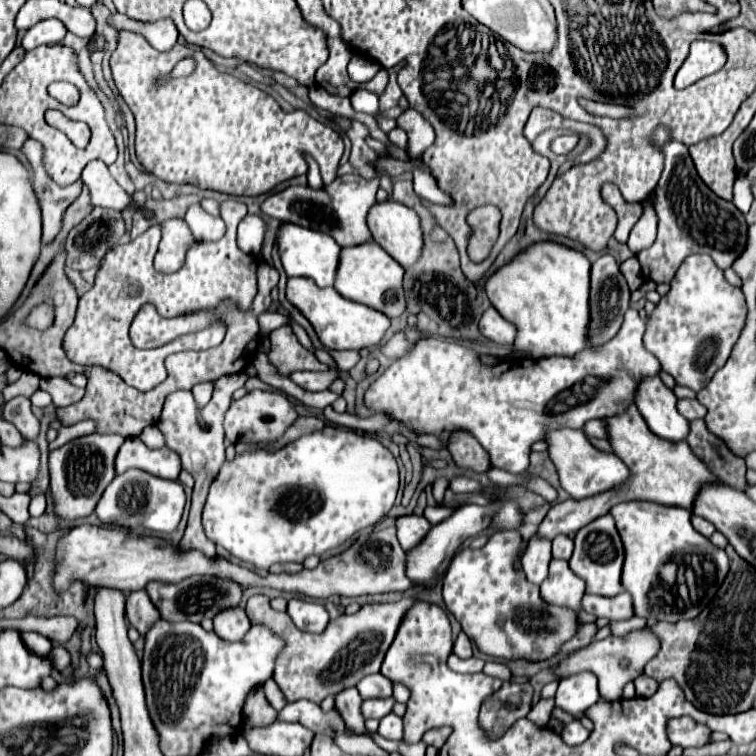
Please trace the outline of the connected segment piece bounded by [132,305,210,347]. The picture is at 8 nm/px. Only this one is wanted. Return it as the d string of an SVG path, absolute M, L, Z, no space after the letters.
M146 305L134 317L134 325L132 325L134 347L160 347L184 333L200 331L208 323L210 323L210 317L206 315L202 317L182 315L174 319L164 319L158 315L158 311L152 305Z

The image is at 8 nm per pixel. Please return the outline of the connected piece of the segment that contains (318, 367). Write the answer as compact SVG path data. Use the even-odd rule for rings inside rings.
M288 325L278 327L270 333L270 351L268 351L270 363L276 367L276 371L284 377L288 377L294 371L326 371L328 365L320 363L314 353L304 349L292 329Z

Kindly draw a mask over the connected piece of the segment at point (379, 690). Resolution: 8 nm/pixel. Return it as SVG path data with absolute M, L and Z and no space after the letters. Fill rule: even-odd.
M382 673L366 675L358 683L358 691L362 699L378 699L378 697L392 697L392 681L386 679Z

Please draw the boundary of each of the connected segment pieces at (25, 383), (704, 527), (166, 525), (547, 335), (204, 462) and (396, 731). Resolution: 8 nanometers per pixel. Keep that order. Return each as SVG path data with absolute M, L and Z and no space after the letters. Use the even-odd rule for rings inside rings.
M24 371L22 377L16 381L16 383L10 383L6 389L4 389L4 399L10 401L18 395L22 397L32 397L32 393L38 389L38 383L40 383L40 377L30 373L30 371Z
M692 515L692 525L694 525L694 529L696 529L698 533L702 533L704 537L710 537L710 535L716 531L710 521L706 521L706 519L698 517L698 515Z
M130 469L126 471L126 475L114 477L110 487L106 487L100 503L96 505L96 515L102 523L112 523L128 529L144 527L154 533L172 533L180 523L184 505L186 495L178 481L168 481L146 471Z
M554 241L532 243L494 271L486 279L484 289L496 311L516 327L514 351L542 359L554 355L574 357L578 351L586 349L590 261L584 253Z
M238 373L238 375L224 375L222 379L214 381L214 395L210 399L210 403L204 409L198 409L194 403L194 397L190 391L176 391L172 393L166 403L164 403L164 411L162 417L158 421L158 429L162 431L166 445L176 451L182 459L182 467L196 479L194 485L194 493L192 493L192 505L188 515L188 527L186 533L180 541L182 547L190 549L200 549L206 551L206 555L216 555L216 545L206 537L204 527L202 527L202 507L206 503L206 495L210 489L210 483L218 477L218 467L222 467L224 463L224 429L222 429L222 421L224 421L224 413L230 407L232 401L232 393L242 387L246 383L246 375ZM198 415L202 415L202 427L198 425Z
M394 713L386 715L382 721L380 721L380 727L378 727L378 733L386 739L392 739L392 741L400 741L402 739L402 719Z

